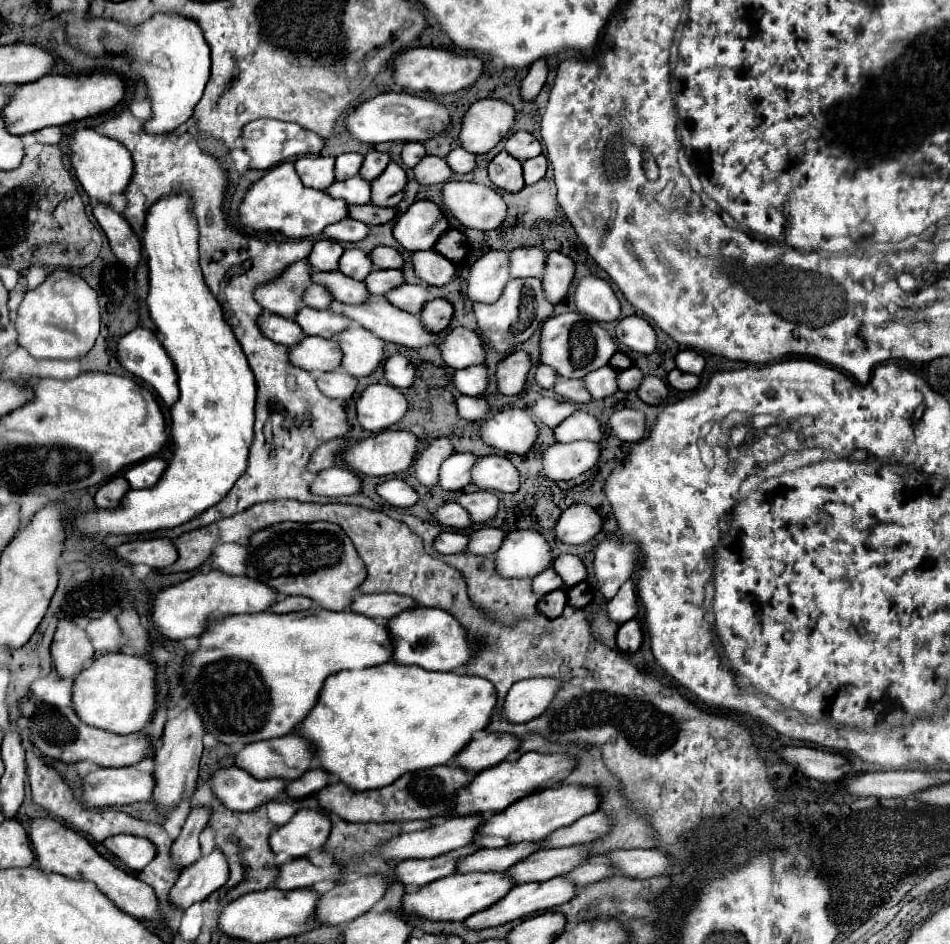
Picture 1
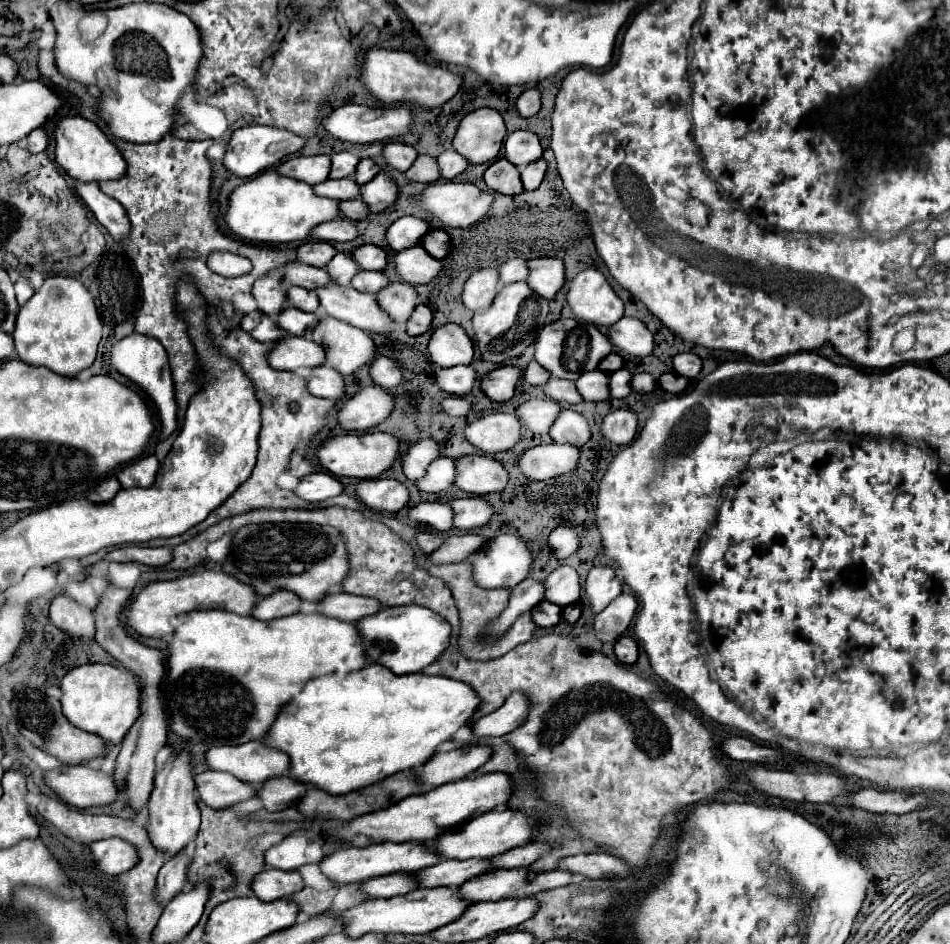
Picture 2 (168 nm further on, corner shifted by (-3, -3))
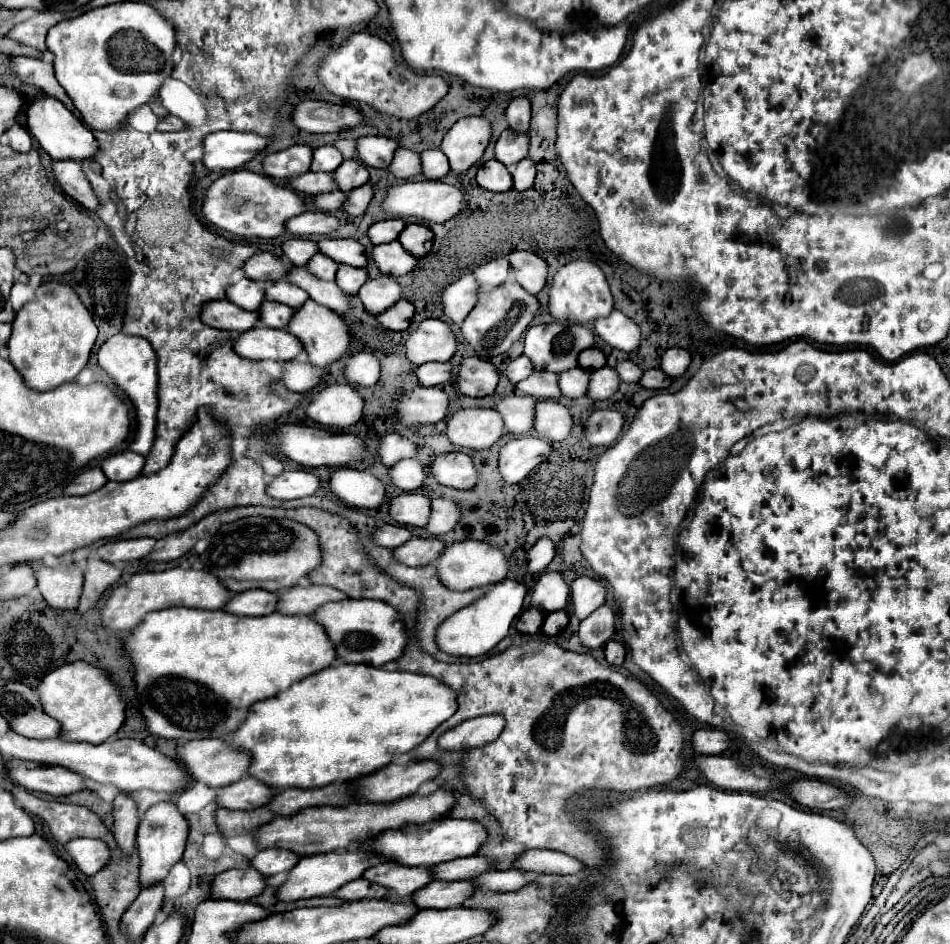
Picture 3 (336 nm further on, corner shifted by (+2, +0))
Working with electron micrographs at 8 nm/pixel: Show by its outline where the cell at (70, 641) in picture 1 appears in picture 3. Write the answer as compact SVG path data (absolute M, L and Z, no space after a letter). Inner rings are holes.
M39 565L35 569L35 577L37 577L37 589L49 607L69 611L77 609L83 587L83 575L75 565L57 569Z

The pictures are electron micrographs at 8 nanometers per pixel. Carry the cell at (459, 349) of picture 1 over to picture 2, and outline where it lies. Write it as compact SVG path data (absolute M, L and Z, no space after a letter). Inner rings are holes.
M444 324L432 332L428 342L428 356L440 368L452 368L458 364L470 364L474 346L462 326Z

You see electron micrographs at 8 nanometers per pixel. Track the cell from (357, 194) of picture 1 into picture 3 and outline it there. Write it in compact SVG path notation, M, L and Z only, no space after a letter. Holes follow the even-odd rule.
M305 173L301 177L295 177L289 181L293 189L299 189L301 193L307 195L319 195L319 193L329 193L333 189L337 189L337 185L333 183L333 173Z

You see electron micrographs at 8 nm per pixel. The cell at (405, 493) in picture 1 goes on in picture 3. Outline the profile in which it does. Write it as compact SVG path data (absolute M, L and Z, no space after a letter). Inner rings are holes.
M341 467L329 477L331 491L349 507L377 509L387 489L371 471L357 471L351 467Z

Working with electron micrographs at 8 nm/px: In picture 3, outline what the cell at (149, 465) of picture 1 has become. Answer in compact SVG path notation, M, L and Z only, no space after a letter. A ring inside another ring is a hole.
M121 451L113 453L107 459L101 461L101 469L107 475L109 481L131 481L141 475L145 467L145 457L137 455L133 451Z

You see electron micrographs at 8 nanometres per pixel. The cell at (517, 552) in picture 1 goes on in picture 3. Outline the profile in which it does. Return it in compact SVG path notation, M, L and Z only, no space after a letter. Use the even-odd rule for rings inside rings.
M473 539L445 547L435 567L437 567L439 579L449 589L455 589L455 591L467 591L473 587L493 587L495 583L501 583L501 579L507 579L507 573L509 573L507 557L499 547L487 541L473 541Z

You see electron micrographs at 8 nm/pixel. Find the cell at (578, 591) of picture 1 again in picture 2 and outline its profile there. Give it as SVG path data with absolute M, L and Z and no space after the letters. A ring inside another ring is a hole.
M574 604L574 606L566 606L562 610L562 622L568 622L568 624L574 624L578 618L580 618L580 612L582 612L582 604Z

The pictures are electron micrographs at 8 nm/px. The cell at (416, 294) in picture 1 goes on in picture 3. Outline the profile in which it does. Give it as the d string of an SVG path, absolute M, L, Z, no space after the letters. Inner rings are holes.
M381 275L379 279L369 279L357 295L371 315L379 315L401 299L401 285L393 277Z

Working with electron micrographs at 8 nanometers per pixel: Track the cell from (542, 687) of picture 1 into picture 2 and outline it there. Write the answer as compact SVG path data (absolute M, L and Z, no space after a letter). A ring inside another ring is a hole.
M514 692L504 706L500 706L496 712L480 718L478 722L472 724L472 734L476 738L484 738L484 736L504 736L510 730L518 728L524 720L526 720L526 710L530 710L530 704L526 702L526 698L522 698L522 694Z

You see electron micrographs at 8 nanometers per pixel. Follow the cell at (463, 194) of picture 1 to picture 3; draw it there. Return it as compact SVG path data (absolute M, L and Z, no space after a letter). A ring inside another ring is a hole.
M411 181L403 185L395 185L389 189L385 197L385 209L399 215L399 217L415 217L425 219L431 223L445 223L461 213L465 205L465 193L453 185L441 181Z

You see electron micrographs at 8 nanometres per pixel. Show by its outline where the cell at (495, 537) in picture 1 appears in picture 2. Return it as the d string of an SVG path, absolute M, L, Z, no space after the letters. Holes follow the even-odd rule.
M478 534L450 536L444 540L444 544L440 548L436 548L432 554L428 554L428 560L438 566L450 564L450 562L464 562L470 554L474 554L474 550L478 550L478 546L482 546L482 542L486 542L486 540Z

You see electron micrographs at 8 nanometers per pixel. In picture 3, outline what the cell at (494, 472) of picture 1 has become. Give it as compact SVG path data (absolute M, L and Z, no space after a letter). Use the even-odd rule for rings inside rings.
M443 453L431 465L429 473L445 487L473 489L479 473L473 467L473 459L467 453Z

